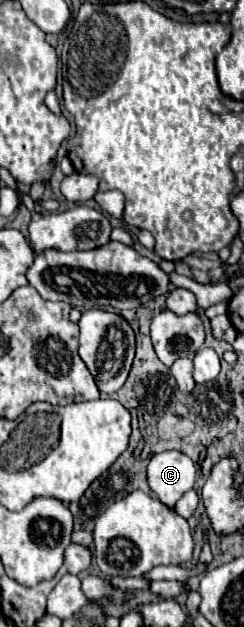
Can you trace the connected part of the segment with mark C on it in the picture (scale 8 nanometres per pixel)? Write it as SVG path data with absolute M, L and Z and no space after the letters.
M179 451L157 453L147 465L149 487L167 507L175 507L181 495L193 487L195 473L193 461Z

